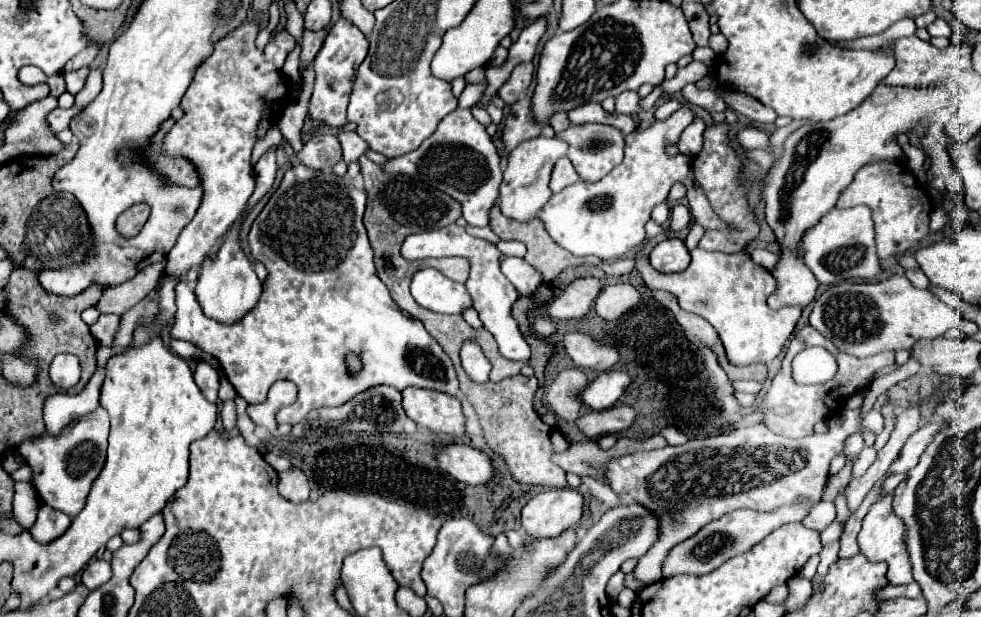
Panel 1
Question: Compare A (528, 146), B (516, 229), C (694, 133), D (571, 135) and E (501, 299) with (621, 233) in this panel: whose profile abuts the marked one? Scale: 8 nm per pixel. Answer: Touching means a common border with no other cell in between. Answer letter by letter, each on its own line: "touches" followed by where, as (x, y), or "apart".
A: touches (544, 204)
B: touches (569, 251)
C: touches (685, 127)
D: touches (612, 168)
E: apart

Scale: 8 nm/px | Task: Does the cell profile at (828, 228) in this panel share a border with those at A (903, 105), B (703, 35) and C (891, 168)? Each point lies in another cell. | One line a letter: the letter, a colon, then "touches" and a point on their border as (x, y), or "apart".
A: touches (802, 247)
B: apart
C: touches (872, 221)

